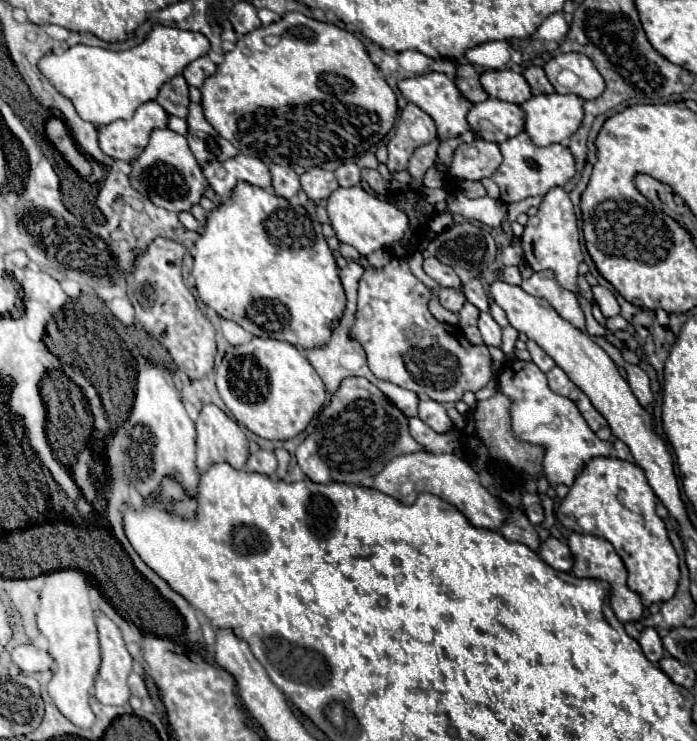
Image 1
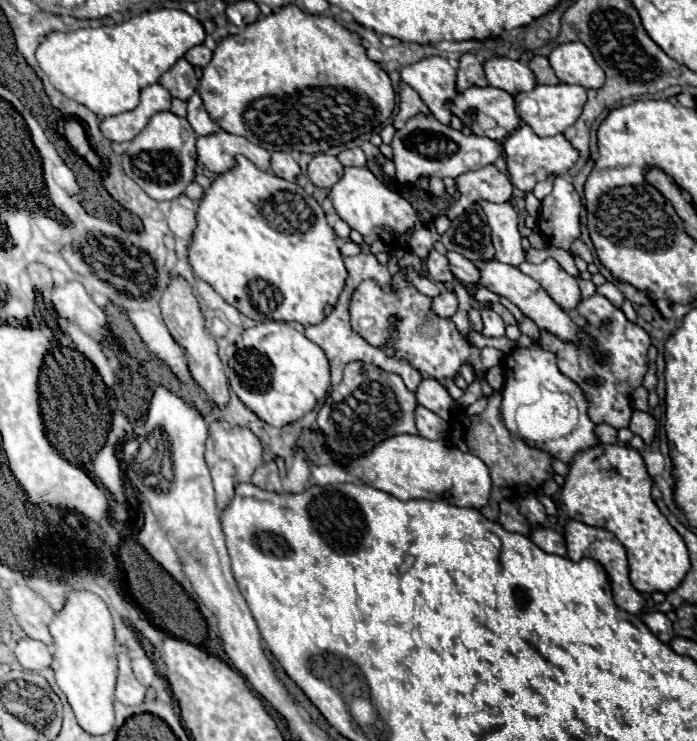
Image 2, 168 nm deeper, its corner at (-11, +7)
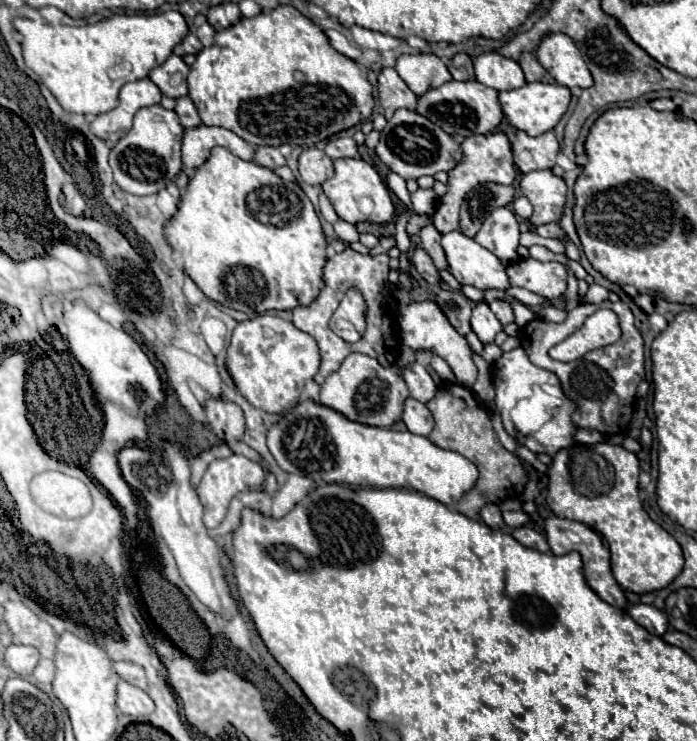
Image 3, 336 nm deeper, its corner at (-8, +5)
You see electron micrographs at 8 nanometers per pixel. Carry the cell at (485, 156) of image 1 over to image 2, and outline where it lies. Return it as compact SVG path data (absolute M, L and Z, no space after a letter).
M416 115L406 121L404 129L396 131L394 141L394 163L396 163L396 181L398 183L416 183L420 175L428 177L460 177L462 173L482 169L486 165L496 163L502 153L502 145L488 137L478 135L462 135L460 131L442 125L432 115Z

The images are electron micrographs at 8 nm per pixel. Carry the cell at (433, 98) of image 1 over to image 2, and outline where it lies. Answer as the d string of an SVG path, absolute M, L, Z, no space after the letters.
M426 57L404 67L402 81L422 97L440 123L450 123L452 113L448 105L456 95L456 69L444 57Z

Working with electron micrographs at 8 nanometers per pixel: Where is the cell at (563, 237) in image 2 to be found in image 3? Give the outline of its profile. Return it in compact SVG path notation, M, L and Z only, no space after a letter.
M551 169L531 171L521 177L521 193L531 201L533 215L531 223L543 225L549 221L559 221L563 215L567 185Z

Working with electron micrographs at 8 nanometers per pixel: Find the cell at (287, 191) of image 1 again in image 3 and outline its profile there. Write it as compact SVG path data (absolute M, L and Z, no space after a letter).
M267 145L255 147L253 159L255 159L259 165L269 167L269 169L275 169L275 167L279 167L279 165L285 165L285 157L279 153L279 149L277 149L277 147L267 147Z

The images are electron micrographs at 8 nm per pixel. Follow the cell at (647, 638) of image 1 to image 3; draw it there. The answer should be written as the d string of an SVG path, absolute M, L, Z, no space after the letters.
M637 603L629 607L629 615L641 625L645 627L649 633L653 635L663 635L667 631L667 619L665 613L655 609L653 605L645 605L645 603Z

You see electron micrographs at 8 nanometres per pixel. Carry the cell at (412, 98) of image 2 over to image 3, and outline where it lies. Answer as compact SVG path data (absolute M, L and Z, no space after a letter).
M391 67L381 69L377 77L377 89L379 89L379 103L387 119L391 119L395 109L401 109L401 107L413 109L413 103L417 101L417 95L407 87L407 83Z

